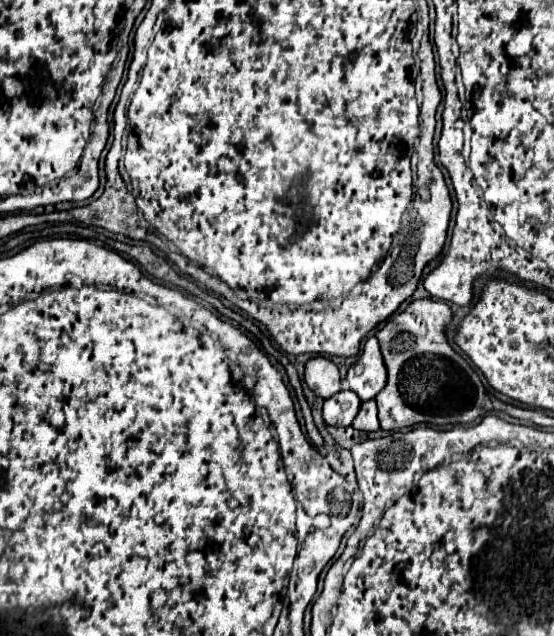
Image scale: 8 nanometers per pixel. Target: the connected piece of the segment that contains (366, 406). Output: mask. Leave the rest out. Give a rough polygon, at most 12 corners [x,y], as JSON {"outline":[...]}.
{"outline":[[376,400],[362,402],[352,426],[356,430],[376,432]]}

